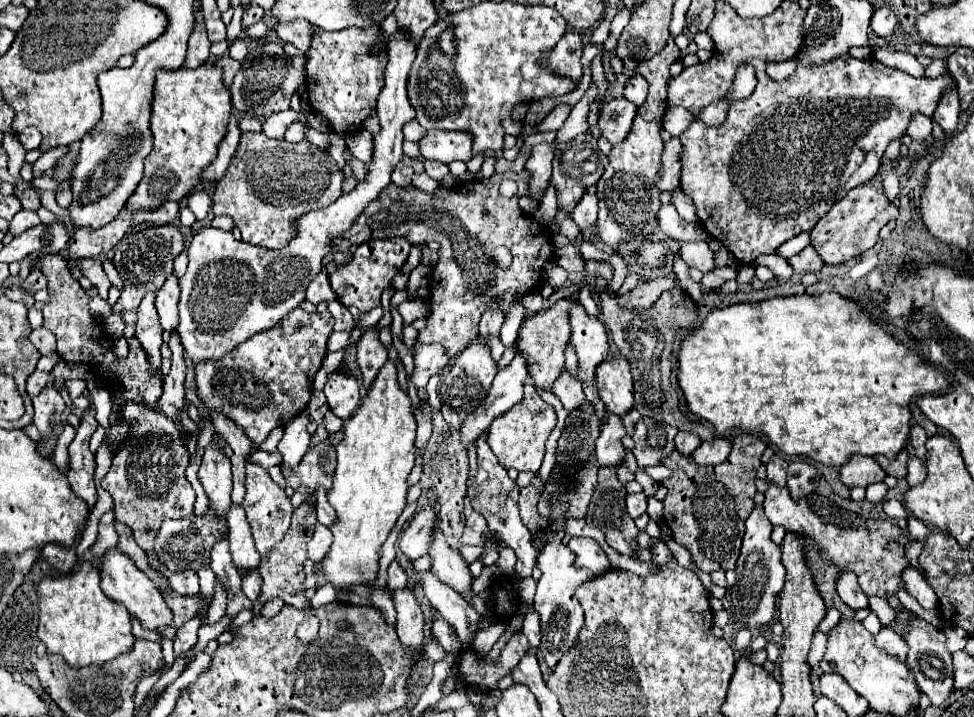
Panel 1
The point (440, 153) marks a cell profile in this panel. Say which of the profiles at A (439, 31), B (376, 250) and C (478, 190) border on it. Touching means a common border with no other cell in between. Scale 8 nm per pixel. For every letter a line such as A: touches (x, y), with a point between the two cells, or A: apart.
A: touches (457, 130)
B: apart
C: apart

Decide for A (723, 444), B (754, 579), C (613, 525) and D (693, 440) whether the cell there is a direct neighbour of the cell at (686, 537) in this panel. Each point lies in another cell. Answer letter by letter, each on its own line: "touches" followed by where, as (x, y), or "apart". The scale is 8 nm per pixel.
A: touches (714, 464)
B: touches (742, 538)
C: apart
D: touches (682, 452)

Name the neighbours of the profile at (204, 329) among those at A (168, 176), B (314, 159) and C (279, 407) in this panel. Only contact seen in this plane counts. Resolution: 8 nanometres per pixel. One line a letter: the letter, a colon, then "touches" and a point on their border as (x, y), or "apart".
A: apart
B: touches (293, 227)
C: touches (249, 338)

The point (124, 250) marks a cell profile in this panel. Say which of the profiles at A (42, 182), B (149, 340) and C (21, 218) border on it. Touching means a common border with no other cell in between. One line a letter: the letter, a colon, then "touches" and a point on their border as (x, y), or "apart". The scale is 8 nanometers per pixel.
A: apart
B: touches (143, 297)
C: apart

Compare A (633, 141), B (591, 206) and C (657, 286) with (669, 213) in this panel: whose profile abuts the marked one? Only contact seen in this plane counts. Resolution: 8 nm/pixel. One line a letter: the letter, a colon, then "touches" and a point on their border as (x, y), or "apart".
A: touches (657, 216)
B: apart
C: apart

